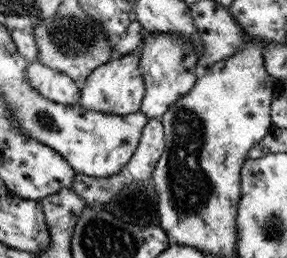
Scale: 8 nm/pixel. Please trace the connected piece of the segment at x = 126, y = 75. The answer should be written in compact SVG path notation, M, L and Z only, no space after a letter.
M136 50L99 65L89 73L83 82L83 87L79 90L80 99L77 103L89 111L97 111L103 115L123 116L139 112L145 89L137 64L139 64L139 55Z

